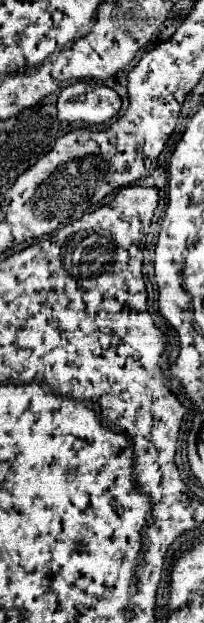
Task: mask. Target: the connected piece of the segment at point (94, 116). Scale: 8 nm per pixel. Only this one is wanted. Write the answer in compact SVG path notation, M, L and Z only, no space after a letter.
M90 80L90 82L76 82L72 86L66 86L58 96L56 108L58 108L58 120L60 122L68 122L68 124L82 122L88 126L98 126L98 124L112 120L120 110L120 104L122 104L120 96L112 88L104 86L102 82Z

